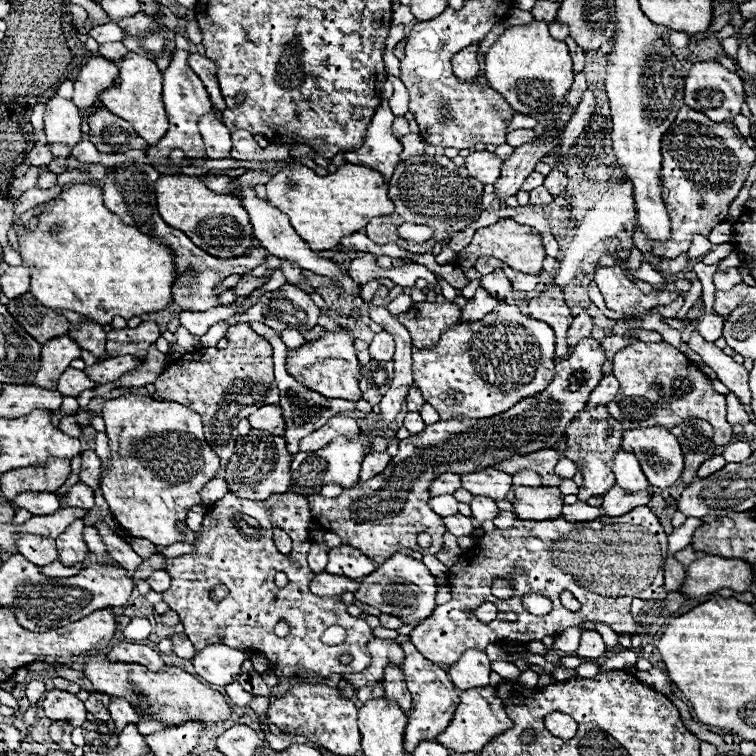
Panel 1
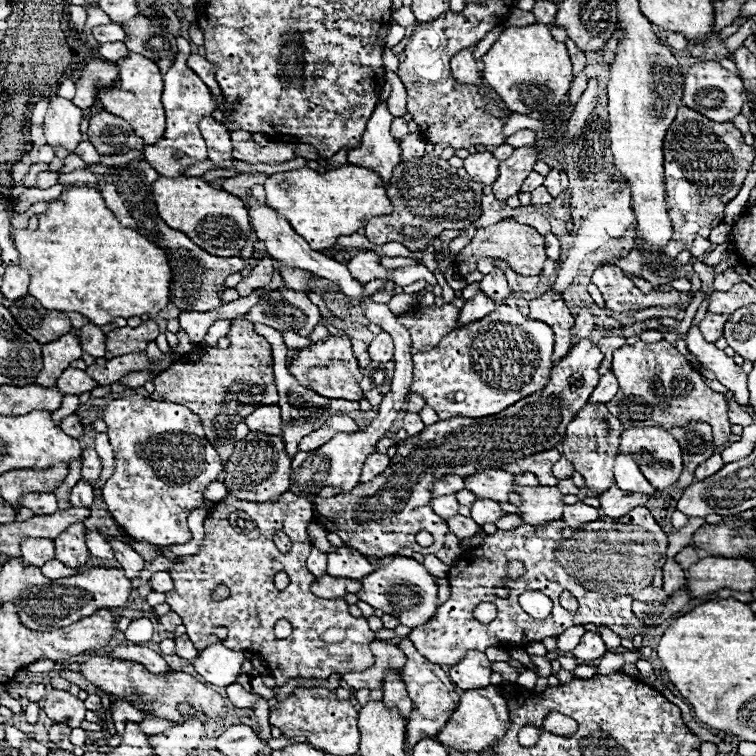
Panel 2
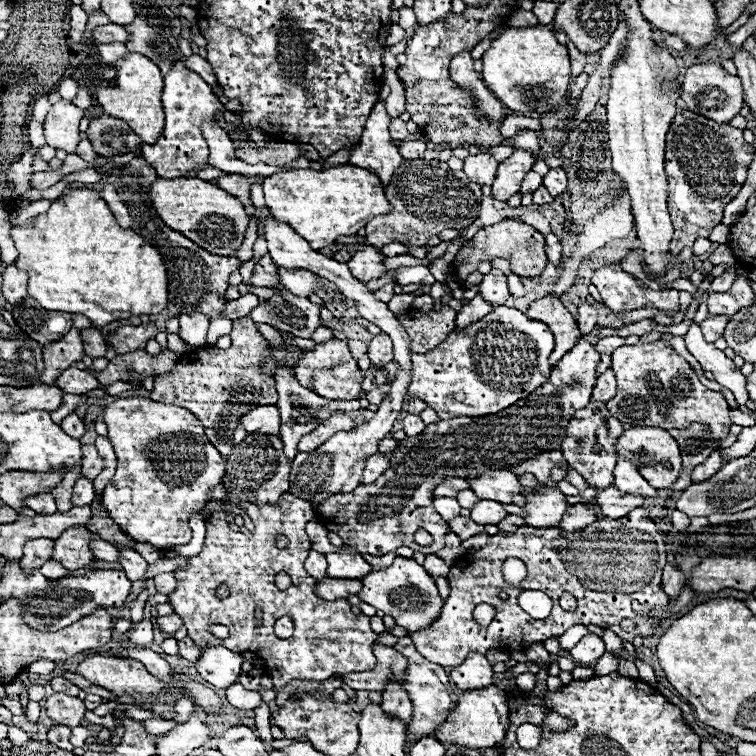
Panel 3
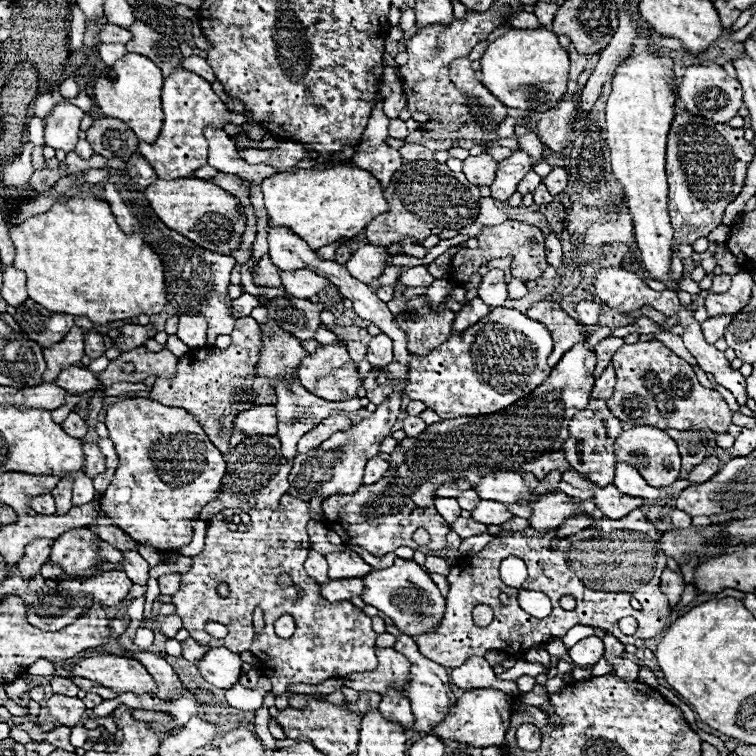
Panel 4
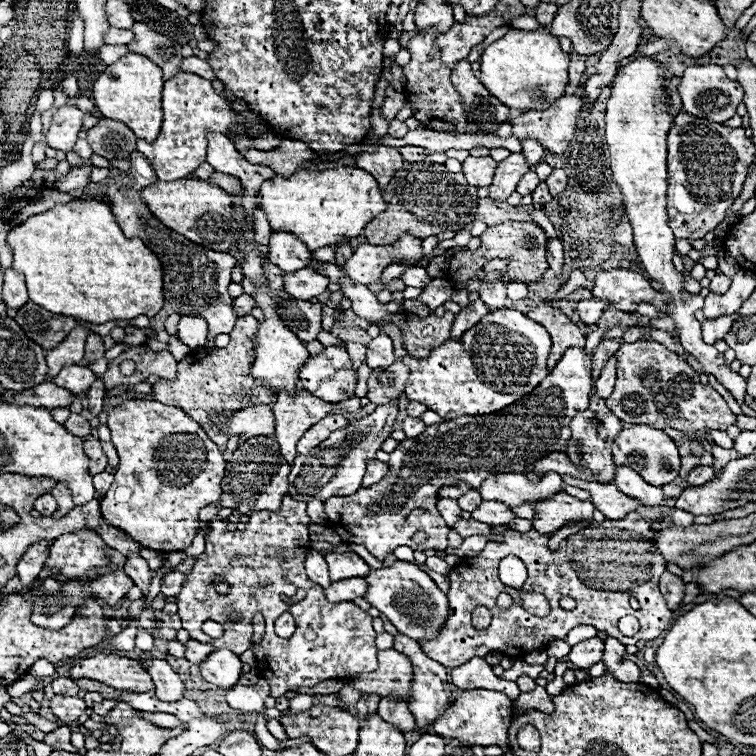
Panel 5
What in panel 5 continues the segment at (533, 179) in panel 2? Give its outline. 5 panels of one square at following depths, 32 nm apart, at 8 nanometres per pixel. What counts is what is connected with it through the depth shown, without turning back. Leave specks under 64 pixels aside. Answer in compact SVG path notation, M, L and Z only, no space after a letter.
M528 172L528 174L524 174L524 176L522 176L522 180L518 182L516 192L520 192L522 196L524 196L524 194L530 194L538 184L540 184L540 180L538 180L536 172Z

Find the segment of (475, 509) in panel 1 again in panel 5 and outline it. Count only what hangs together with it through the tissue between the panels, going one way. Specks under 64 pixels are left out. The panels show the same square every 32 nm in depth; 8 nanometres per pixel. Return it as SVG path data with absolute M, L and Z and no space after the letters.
M482 502L474 512L472 512L472 518L476 520L484 520L486 524L492 524L492 526L506 526L506 524L512 524L516 520L516 514L506 506L506 504L500 504L500 502Z

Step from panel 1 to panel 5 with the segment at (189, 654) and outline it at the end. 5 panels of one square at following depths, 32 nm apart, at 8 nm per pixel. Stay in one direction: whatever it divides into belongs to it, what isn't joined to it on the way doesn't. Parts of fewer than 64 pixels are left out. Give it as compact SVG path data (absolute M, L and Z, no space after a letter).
M188 640L184 646L186 646L186 660L190 660L192 664L202 664L216 650L212 644L204 644L196 640Z

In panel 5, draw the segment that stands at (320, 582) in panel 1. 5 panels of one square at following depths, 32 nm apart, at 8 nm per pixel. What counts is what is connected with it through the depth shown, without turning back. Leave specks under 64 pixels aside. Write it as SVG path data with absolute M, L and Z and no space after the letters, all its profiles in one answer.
M352 578L352 580L340 580L330 584L330 588L326 588L326 598L328 602L336 604L336 602L352 602L356 598L366 596L368 592L368 584L364 578Z

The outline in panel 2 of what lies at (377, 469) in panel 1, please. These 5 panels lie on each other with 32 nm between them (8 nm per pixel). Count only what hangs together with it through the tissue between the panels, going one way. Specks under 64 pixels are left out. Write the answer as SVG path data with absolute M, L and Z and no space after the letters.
M374 452L372 456L368 456L362 468L362 482L372 482L378 474L382 474L388 468L388 464L390 464L390 458L386 454Z

